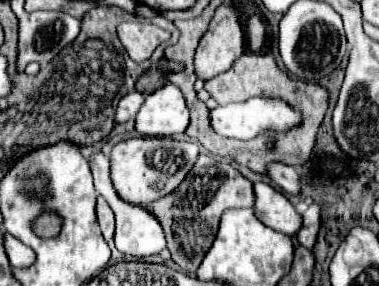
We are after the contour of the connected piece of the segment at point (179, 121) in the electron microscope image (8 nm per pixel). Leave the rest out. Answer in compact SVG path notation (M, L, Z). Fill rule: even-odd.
M166 83L154 93L146 95L142 109L136 113L134 129L146 137L170 137L184 133L188 119L188 107L178 87Z

